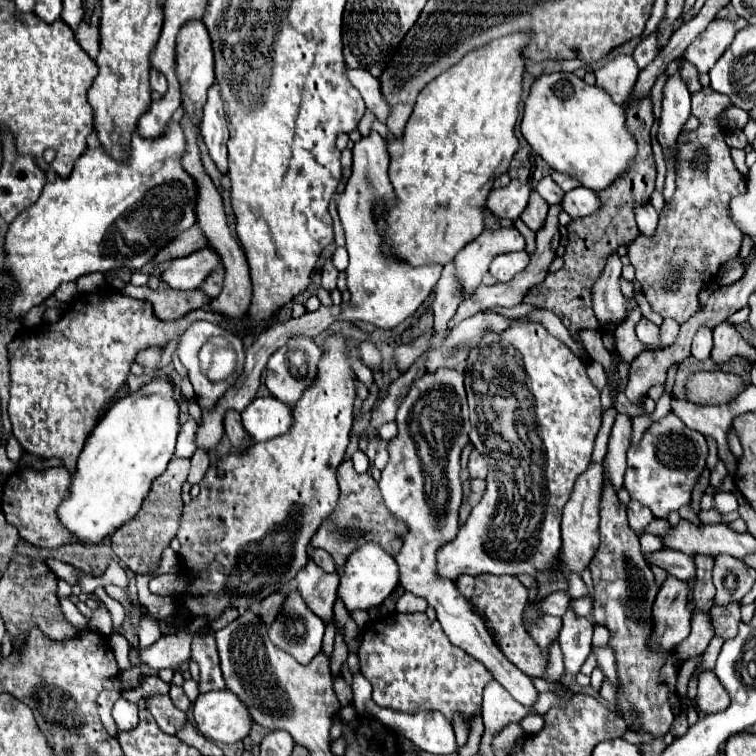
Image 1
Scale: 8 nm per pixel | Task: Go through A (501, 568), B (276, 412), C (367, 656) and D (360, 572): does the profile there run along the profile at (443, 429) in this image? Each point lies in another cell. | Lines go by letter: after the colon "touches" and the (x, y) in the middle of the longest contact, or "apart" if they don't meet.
A: touches (436, 561)
B: apart
C: touches (464, 650)
D: touches (397, 569)

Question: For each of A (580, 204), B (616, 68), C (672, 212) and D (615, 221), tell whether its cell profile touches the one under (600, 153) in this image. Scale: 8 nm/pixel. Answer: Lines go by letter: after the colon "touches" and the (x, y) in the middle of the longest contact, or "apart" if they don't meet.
A: touches (587, 188)
B: touches (608, 94)
C: apart
D: touches (633, 158)

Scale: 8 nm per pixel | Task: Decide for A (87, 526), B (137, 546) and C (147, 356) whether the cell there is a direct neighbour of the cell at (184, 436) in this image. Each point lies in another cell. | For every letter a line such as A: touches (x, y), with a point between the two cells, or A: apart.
A: touches (176, 441)
B: touches (182, 457)
C: apart

